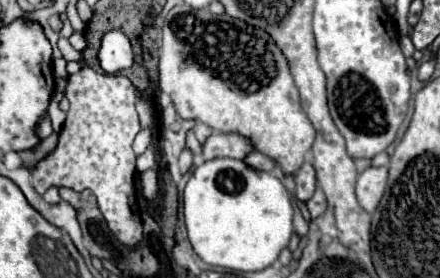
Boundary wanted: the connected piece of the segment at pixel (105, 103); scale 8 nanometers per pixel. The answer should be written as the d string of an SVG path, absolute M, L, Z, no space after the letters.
M83 67L77 75L69 77L65 97L71 107L59 133L57 147L31 171L35 191L43 195L51 185L71 187L75 191L91 189L115 237L123 245L137 245L143 239L143 227L137 213L135 153L131 149L141 129L135 111L135 87L125 75L107 75Z

